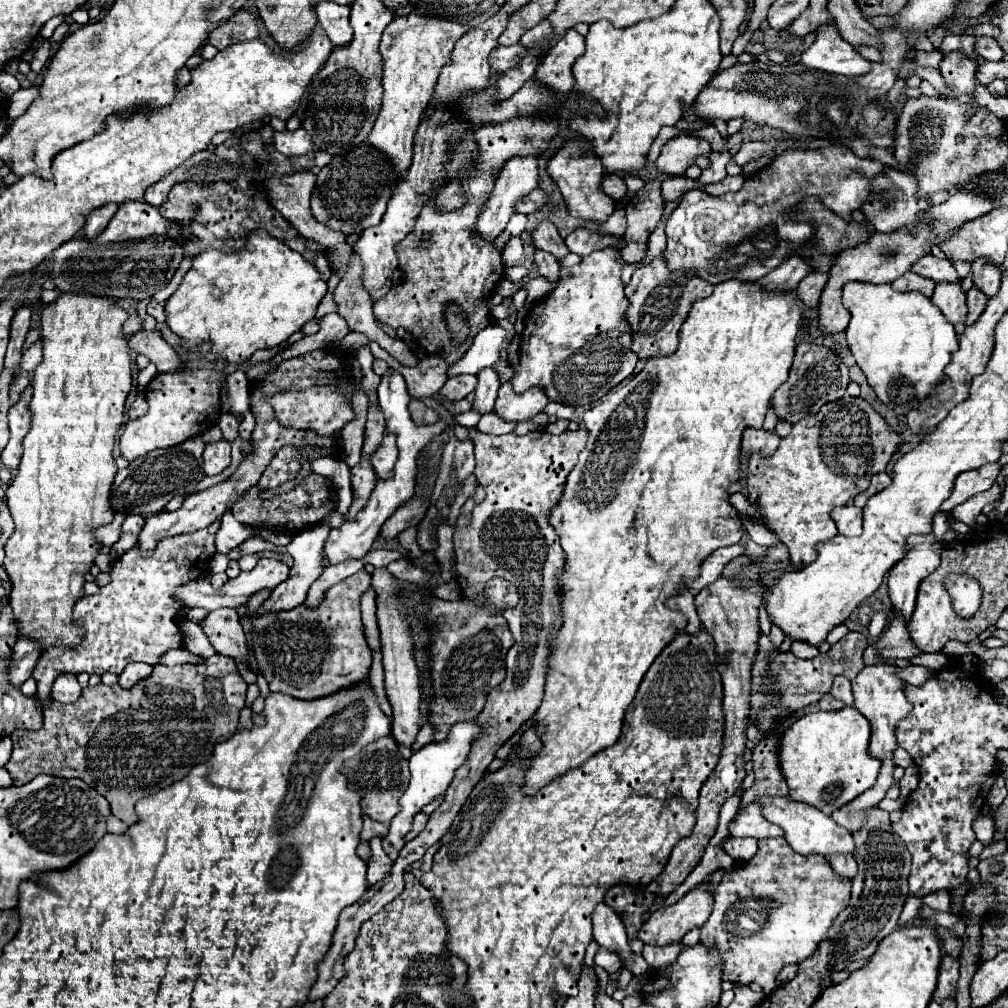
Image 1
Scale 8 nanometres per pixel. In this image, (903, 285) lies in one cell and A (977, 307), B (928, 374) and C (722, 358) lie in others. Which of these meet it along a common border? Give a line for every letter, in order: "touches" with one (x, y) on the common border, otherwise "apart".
A: apart
B: touches (909, 292)
C: apart

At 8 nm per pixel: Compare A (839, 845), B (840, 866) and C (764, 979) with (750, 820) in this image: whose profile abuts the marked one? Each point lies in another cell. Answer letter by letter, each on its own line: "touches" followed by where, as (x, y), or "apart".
A: touches (768, 820)
B: apart
C: touches (770, 837)

